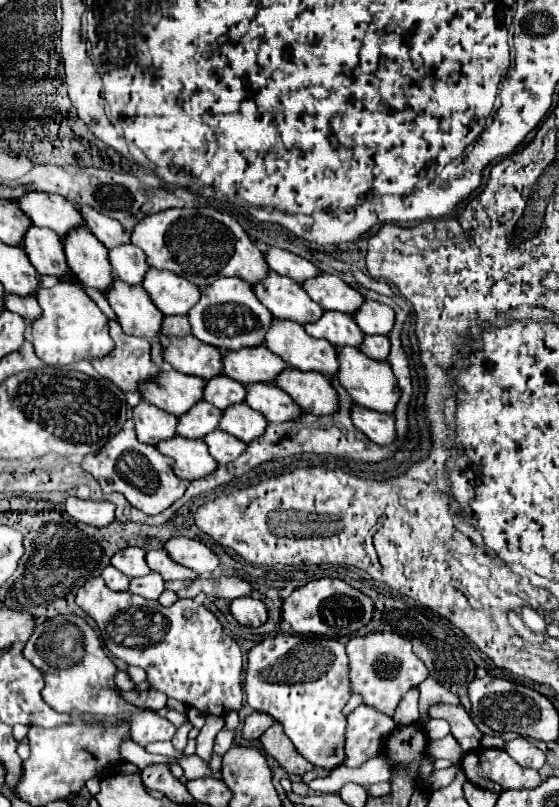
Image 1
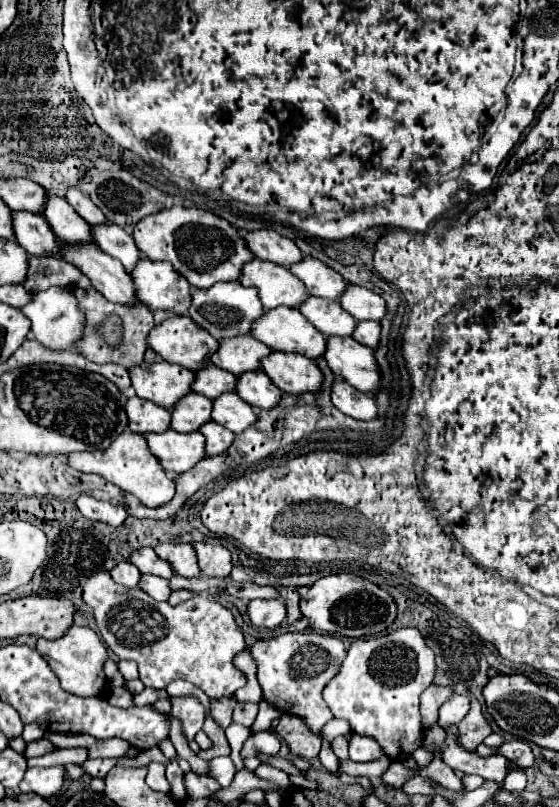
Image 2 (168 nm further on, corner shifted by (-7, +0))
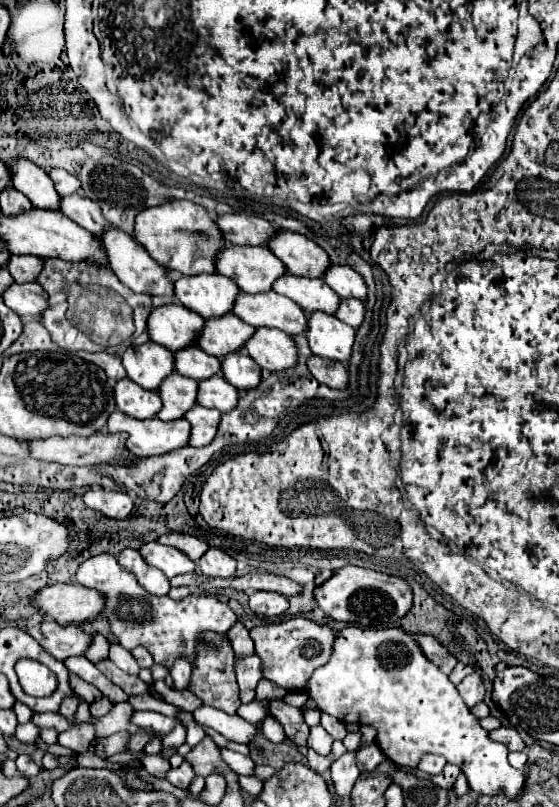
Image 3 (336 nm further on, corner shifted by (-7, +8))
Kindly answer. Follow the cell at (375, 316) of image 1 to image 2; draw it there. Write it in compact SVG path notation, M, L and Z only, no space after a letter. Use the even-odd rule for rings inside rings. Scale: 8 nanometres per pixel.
M349 284L347 294L343 294L341 306L357 320L381 322L387 316L387 304L379 294L353 284Z

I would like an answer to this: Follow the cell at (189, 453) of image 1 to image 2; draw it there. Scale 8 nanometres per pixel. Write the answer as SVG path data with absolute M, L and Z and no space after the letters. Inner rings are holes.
M167 430L163 434L143 434L151 454L155 454L167 472L183 474L199 464L205 454L205 438L201 432L179 434Z

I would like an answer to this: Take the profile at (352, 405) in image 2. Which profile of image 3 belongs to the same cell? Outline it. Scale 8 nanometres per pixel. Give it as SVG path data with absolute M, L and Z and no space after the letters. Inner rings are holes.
M313 354L311 358L307 358L307 368L319 382L331 388L337 388L337 390L347 388L347 368L341 362Z

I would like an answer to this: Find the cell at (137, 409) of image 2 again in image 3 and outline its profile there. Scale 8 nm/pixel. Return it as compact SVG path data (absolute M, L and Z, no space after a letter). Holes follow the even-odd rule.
M121 378L115 388L115 404L131 418L153 418L161 410L161 398L155 390L145 390L129 378Z

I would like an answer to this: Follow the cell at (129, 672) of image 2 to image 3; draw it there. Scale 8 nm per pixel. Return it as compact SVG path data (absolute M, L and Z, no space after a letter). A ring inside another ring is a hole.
M111 644L109 646L109 660L113 660L127 674L137 674L139 672L139 664L131 656L131 652L123 650L119 644Z

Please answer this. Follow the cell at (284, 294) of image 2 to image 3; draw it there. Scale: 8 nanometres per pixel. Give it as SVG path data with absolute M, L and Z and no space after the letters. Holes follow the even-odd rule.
M223 246L215 254L215 268L219 274L231 278L239 290L257 294L269 292L275 278L283 276L283 262L267 250L267 246Z

